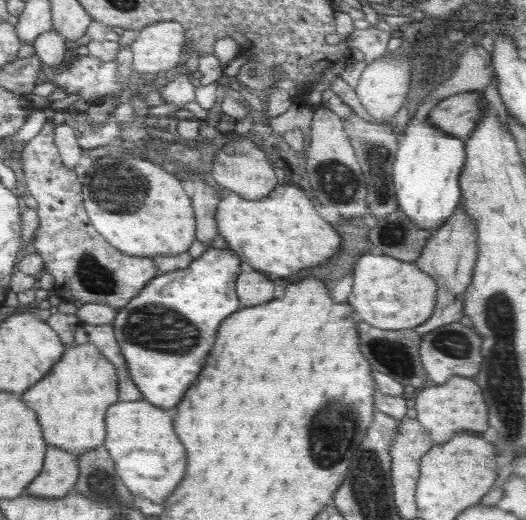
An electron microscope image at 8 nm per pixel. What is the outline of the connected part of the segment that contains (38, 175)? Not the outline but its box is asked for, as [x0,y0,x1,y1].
[18,120,159,309]

